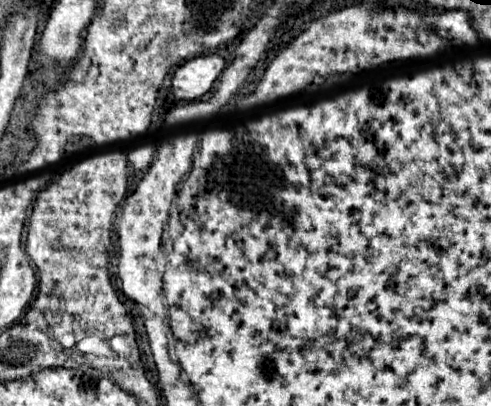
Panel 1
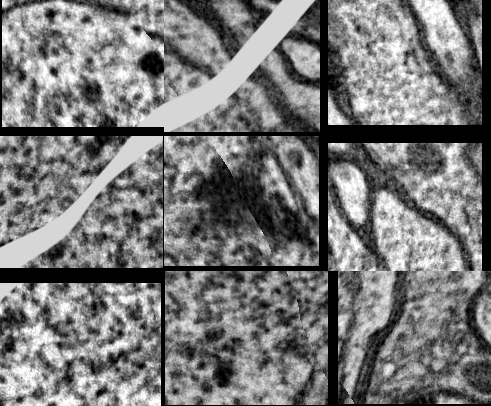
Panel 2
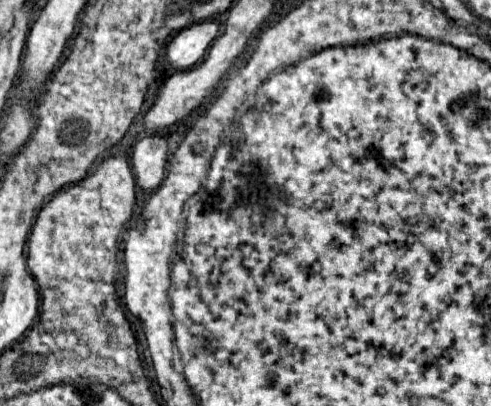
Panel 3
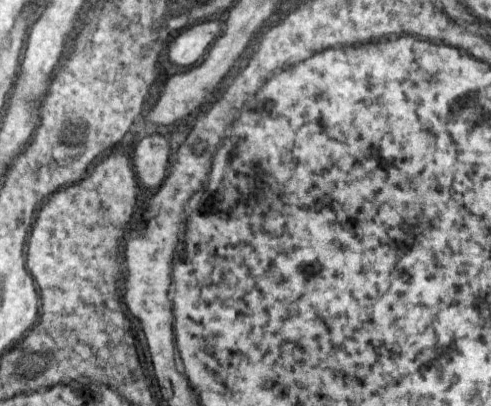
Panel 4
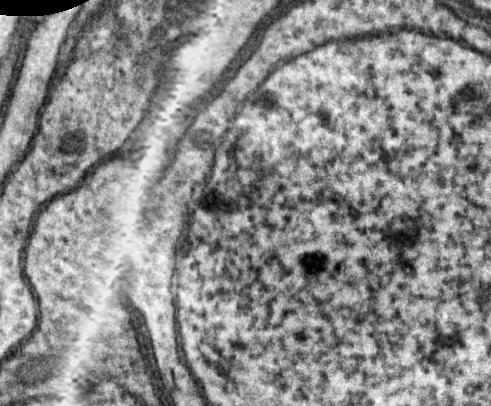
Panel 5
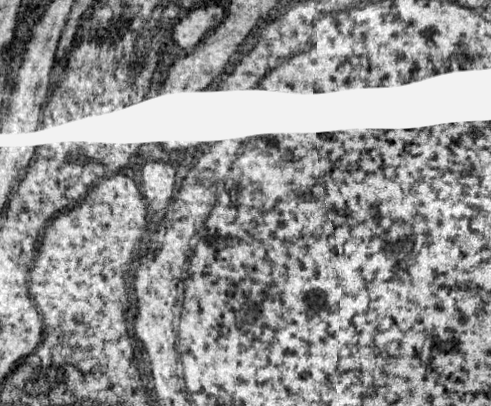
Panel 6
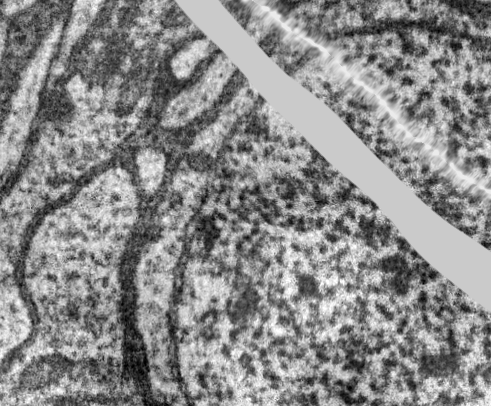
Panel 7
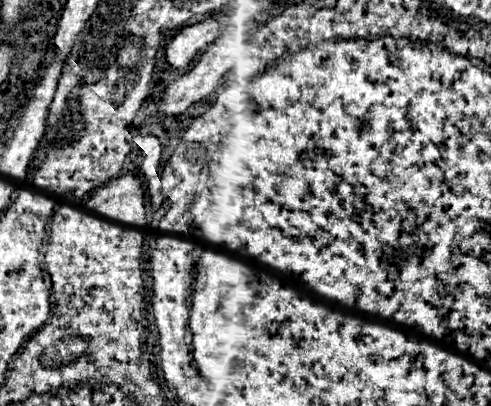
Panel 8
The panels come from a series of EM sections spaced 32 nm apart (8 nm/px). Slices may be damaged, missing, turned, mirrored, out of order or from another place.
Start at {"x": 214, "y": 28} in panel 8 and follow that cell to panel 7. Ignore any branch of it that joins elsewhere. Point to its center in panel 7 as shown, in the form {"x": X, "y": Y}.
{"x": 182, "y": 66}

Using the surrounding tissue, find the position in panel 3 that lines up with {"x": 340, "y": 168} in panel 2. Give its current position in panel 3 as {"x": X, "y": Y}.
{"x": 154, "y": 144}

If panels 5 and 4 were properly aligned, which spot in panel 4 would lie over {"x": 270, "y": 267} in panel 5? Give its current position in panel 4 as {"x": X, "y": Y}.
{"x": 268, "y": 274}

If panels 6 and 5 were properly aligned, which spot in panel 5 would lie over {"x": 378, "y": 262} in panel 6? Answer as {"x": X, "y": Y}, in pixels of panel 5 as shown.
{"x": 380, "y": 254}

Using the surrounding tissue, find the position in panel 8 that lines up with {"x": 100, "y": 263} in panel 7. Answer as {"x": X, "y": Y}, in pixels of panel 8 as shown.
{"x": 117, "y": 248}

